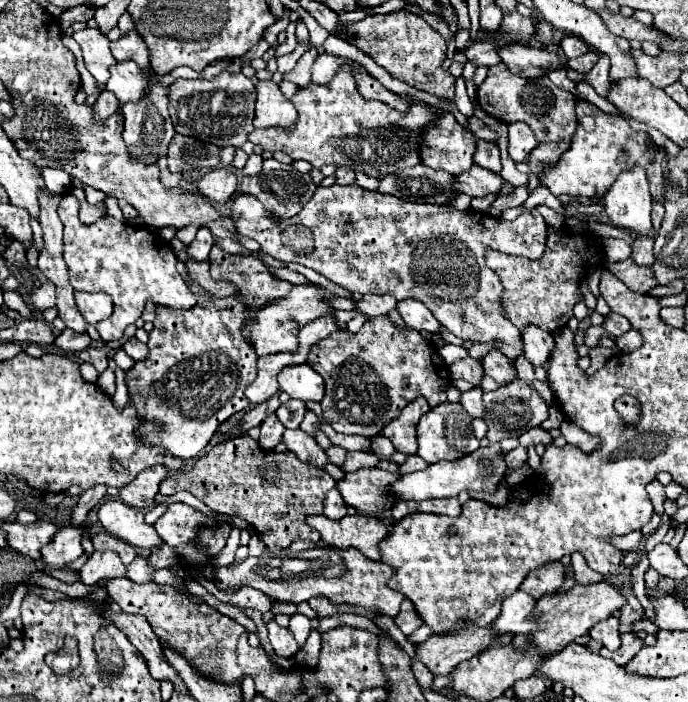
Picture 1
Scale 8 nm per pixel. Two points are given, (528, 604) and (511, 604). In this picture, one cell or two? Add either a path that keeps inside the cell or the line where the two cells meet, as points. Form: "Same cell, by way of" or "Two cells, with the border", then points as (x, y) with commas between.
Same cell, by way of (520, 602)

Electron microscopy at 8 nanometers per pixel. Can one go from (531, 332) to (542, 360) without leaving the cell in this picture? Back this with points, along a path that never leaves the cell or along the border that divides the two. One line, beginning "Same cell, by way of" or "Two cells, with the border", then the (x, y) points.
Same cell, by way of (540, 346)

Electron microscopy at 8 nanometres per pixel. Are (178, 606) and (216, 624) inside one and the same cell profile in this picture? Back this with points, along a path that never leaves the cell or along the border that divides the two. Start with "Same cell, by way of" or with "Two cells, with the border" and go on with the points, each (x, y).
Same cell, by way of (186, 622), (215, 623)

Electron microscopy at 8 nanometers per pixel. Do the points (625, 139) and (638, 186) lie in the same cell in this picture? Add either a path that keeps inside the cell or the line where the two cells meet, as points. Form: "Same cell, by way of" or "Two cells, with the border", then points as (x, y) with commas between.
Two cells, with the border (603, 197), (610, 189), (610, 186), (616, 181), (620, 172), (638, 165), (643, 166), (647, 170), (653, 201)

